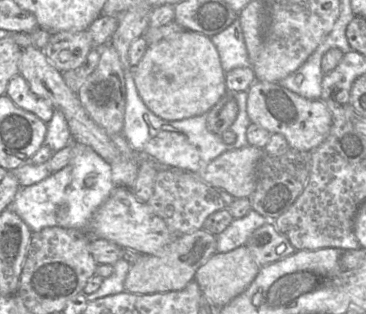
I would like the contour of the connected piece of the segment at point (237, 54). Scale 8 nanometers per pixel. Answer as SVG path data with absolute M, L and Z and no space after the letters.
M237 17L223 31L210 37L215 45L225 73L234 68L250 67L244 36Z

